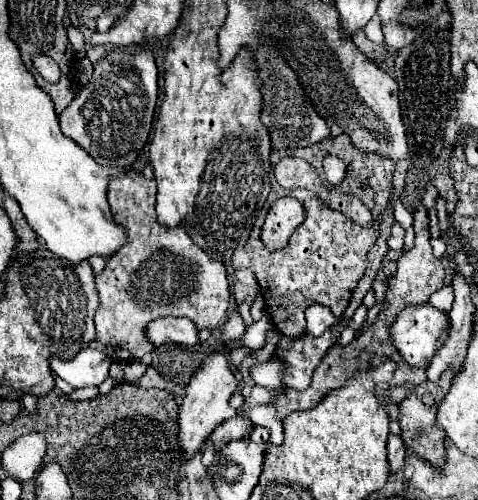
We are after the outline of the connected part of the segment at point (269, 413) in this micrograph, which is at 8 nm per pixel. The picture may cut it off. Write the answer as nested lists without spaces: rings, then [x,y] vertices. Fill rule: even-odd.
[[[269,404],[265,406],[255,406],[255,408],[247,408],[247,410],[239,410],[239,416],[245,416],[249,420],[255,420],[257,426],[265,426],[269,428],[271,436],[269,436],[269,444],[283,444],[283,430],[281,430],[281,422],[275,416],[275,408],[271,408]]]

